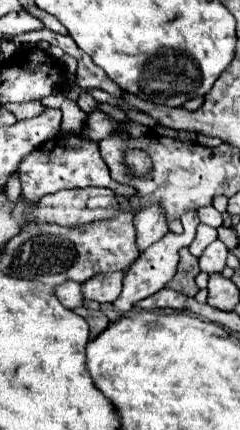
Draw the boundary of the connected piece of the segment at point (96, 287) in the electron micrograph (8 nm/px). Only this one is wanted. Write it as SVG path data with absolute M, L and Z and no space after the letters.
M123 272L99 274L99 276L93 276L91 280L81 284L83 296L87 300L95 300L101 304L117 300L117 296L121 294L121 286L123 286Z

